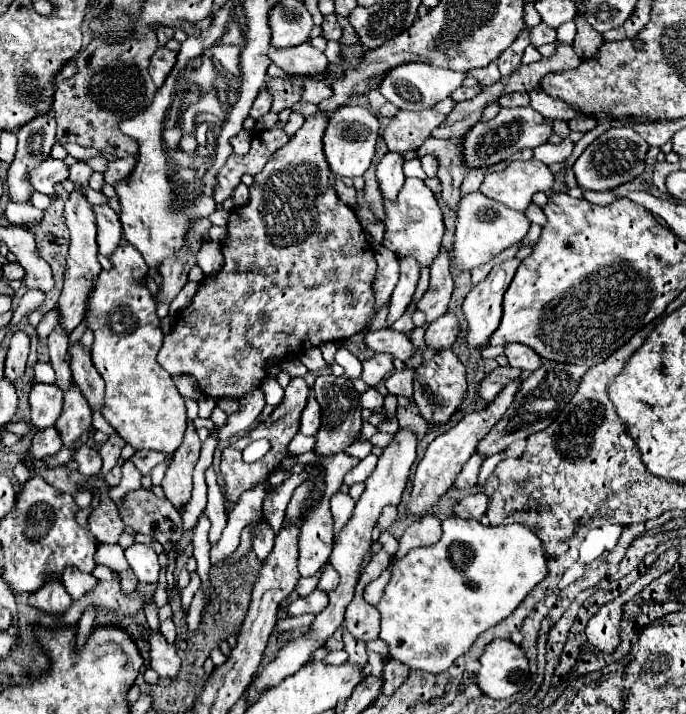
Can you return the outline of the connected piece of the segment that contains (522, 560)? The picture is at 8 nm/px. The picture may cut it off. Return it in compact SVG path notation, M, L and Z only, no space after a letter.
M448 517L442 521L442 537L436 545L428 545L428 547L414 547L410 549L402 559L398 559L398 563L394 565L392 569L392 577L384 589L384 595L382 599L378 601L376 609L380 611L380 623L382 623L382 631L380 631L380 639L386 641L388 649L390 649L390 657L408 665L410 669L422 669L422 671L428 671L428 673L434 673L434 675L440 675L444 673L448 667L452 667L452 663L466 655L470 651L470 647L474 645L474 641L478 639L480 633L492 629L494 625L502 623L510 613L514 613L514 609L526 599L526 595L548 575L548 565L546 565L546 551L544 551L544 545L540 541L540 537L536 533L532 533L526 525L520 525L520 523L512 523L512 525L482 525L480 521L476 519L460 519L460 517Z

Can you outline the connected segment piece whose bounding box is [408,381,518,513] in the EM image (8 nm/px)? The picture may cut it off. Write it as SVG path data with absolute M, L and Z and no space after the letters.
M518 381L510 383L484 411L474 411L462 417L462 421L458 421L452 429L448 429L446 433L438 435L426 449L424 459L418 463L416 467L416 475L414 475L414 487L412 487L412 497L408 501L408 509L412 513L424 513L428 507L432 507L452 485L454 479L458 477L460 469L464 467L464 463L472 457L472 453L476 451L478 443L486 437L486 433L496 425L496 421L506 413L506 409L510 407L514 393L518 389Z

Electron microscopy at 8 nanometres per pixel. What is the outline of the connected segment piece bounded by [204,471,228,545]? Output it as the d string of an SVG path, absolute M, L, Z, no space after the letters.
M206 471L206 485L208 485L208 505L206 505L204 513L212 521L208 541L210 541L210 545L216 545L220 541L224 527L226 527L228 515L226 515L226 509L224 509L224 495L222 495L222 489L216 481L214 471Z

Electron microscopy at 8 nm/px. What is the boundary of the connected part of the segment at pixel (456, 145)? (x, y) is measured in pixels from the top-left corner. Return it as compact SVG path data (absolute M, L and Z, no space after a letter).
M430 137L420 149L417 149L417 157L434 155L438 159L438 179L442 183L442 199L452 209L458 211L458 203L462 199L460 185L468 173L468 167L464 163L464 151L462 141L464 137L452 137L452 139L434 139Z

